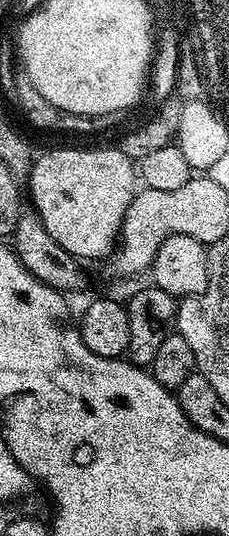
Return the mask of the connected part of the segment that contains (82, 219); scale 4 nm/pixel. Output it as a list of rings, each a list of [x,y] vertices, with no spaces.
[[[119,147],[112,148],[52,148],[35,157],[32,170],[28,173],[26,192],[32,195],[31,207],[46,230],[50,230],[50,238],[62,246],[72,256],[81,261],[100,260],[111,257],[120,238],[120,227],[124,215],[134,193],[138,188],[138,172],[134,161],[120,152]]]

